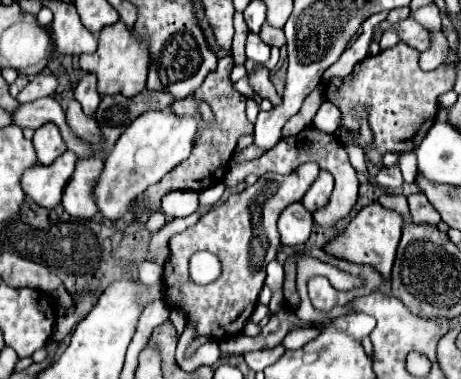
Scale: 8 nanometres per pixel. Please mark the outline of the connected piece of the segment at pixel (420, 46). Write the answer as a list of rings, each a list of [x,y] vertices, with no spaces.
[[[412,17],[396,23],[394,31],[398,33],[400,41],[404,41],[410,47],[414,47],[416,51],[424,53],[424,51],[430,49],[430,33],[424,27],[420,27]]]

